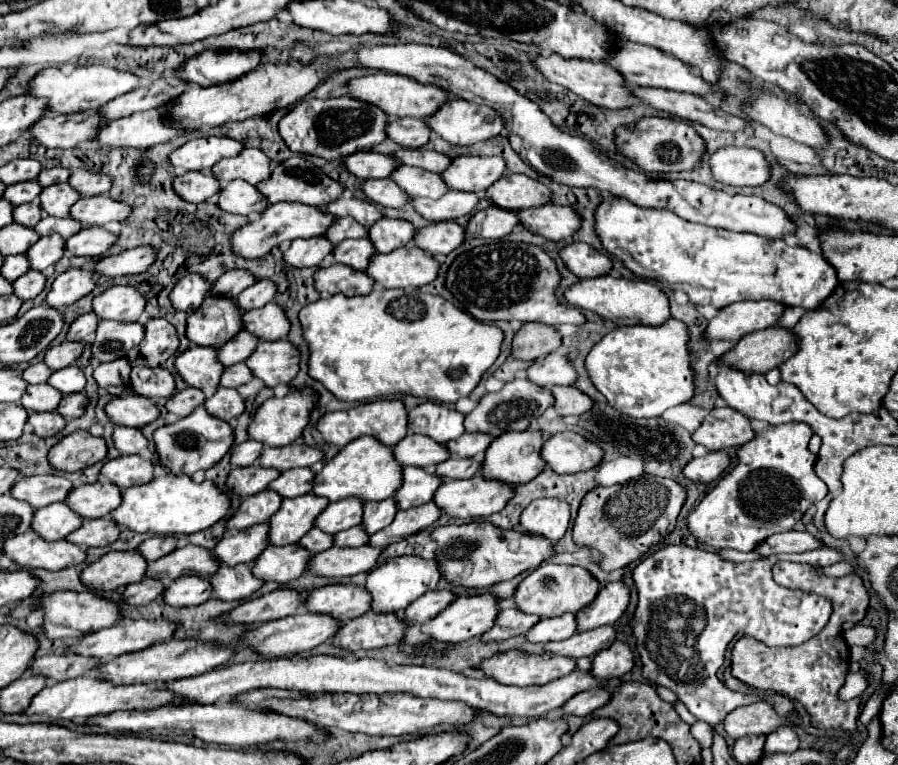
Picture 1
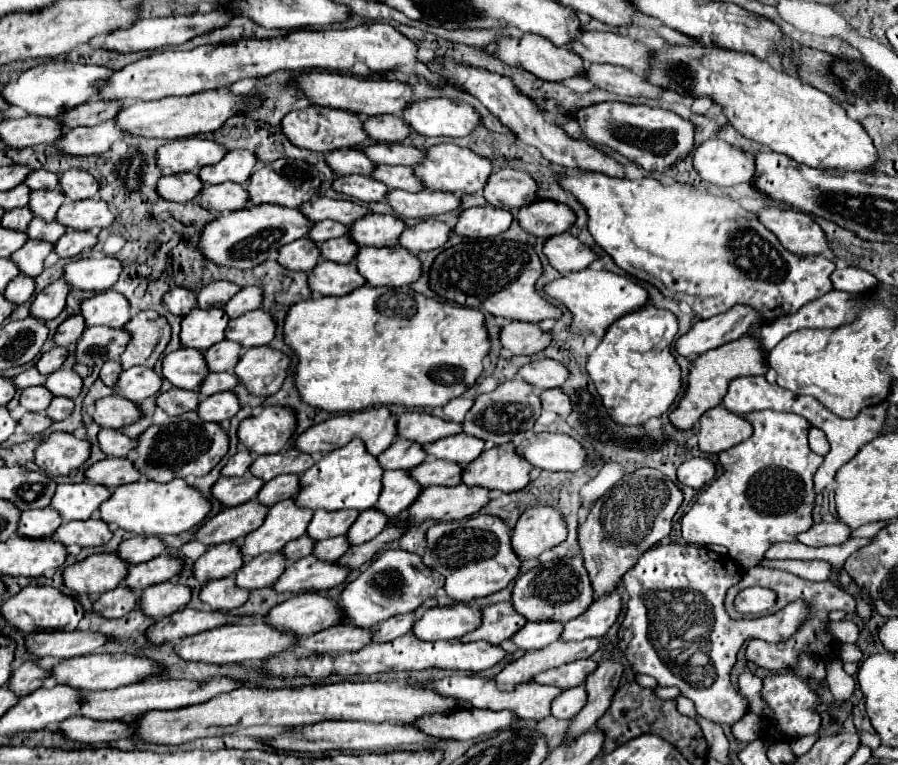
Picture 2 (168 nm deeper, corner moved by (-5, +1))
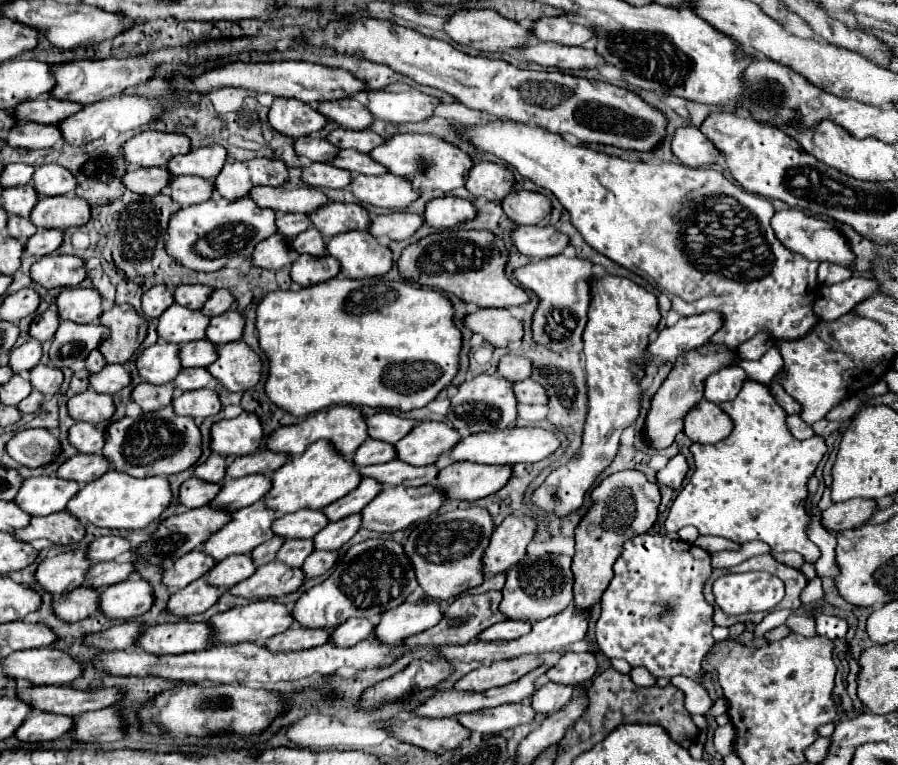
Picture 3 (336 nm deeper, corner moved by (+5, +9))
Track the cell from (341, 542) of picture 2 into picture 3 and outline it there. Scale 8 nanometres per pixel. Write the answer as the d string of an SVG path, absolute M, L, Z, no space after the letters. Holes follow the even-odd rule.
M288 539L288 541L284 541L284 545L280 547L280 551L276 553L276 561L286 563L288 567L302 567L304 559L306 559L312 551L314 551L312 539L304 539L304 541Z

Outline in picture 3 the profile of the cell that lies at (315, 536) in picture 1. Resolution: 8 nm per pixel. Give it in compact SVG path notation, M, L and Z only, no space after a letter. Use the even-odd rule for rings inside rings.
M272 537L268 543L260 543L260 547L252 549L252 553L250 553L250 555L252 555L252 561L254 561L258 567L274 561L274 559L276 559L276 551L280 549L282 543L284 543L284 539L280 539L280 537Z

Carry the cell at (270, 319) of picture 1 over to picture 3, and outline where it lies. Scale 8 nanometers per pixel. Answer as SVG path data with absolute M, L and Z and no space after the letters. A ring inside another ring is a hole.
M226 311L224 315L216 315L210 319L206 329L206 339L214 345L224 345L242 339L244 317L238 311Z

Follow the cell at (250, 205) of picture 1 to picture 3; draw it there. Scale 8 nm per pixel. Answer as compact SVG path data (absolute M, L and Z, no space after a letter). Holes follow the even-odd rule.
M174 177L168 183L168 193L180 207L204 203L212 197L212 191L214 183L200 177Z

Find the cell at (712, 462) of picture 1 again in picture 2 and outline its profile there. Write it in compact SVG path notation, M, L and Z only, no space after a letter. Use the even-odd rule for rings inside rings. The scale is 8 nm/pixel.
M692 457L684 461L678 469L678 479L694 489L700 489L706 483L710 483L714 475L716 475L716 465L706 457Z

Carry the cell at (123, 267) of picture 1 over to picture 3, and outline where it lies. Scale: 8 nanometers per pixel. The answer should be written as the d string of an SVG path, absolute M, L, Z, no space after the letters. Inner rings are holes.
M72 255L40 257L30 269L32 285L44 289L76 287L78 283L82 283L84 277L86 277L84 261Z

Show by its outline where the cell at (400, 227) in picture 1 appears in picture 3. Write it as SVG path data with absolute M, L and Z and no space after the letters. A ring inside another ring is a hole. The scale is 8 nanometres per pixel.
M326 203L324 207L308 213L308 219L322 233L324 241L344 231L366 229L370 223L368 211L356 203Z

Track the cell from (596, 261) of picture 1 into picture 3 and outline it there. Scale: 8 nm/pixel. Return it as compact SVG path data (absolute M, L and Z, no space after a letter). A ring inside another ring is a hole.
M522 225L516 227L510 237L518 251L528 255L530 259L546 259L550 255L560 255L562 249L568 245L568 237L550 225Z

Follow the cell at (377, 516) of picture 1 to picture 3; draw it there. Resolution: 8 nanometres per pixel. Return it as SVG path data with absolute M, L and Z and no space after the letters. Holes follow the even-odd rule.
M350 515L340 521L328 523L320 533L314 535L314 549L316 551L336 551L344 543L350 541L350 537L360 529L360 515Z

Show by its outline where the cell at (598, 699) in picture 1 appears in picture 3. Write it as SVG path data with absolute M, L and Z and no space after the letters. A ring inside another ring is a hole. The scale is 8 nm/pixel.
M546 683L532 695L532 707L536 713L550 715L562 709L572 699L574 687L570 685L558 685L558 683Z

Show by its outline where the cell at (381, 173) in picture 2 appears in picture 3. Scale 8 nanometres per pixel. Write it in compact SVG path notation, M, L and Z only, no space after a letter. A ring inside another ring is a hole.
M340 149L336 159L332 159L332 165L346 169L350 173L364 173L364 175L382 175L386 173L386 167L372 161L368 155L352 151L352 149Z

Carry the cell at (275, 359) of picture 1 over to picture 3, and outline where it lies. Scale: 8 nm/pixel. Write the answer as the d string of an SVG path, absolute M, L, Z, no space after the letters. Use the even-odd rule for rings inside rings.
M244 341L216 347L216 353L218 359L208 365L208 371L224 389L244 393L260 381L262 361Z

